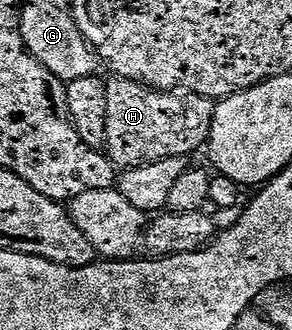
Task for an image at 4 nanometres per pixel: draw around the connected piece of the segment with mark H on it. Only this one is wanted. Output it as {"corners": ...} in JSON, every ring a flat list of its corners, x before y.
{"corners":[[110,80,107,84,107,156,114,166,125,171,172,157,188,158,188,153,208,142,214,108,210,98,198,97,196,93,174,96,169,91,148,89,138,81]]}

